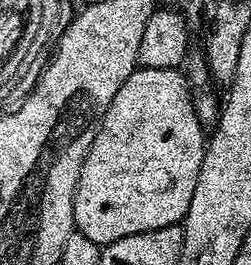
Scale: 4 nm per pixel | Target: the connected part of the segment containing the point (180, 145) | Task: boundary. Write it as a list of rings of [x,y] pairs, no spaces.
[[[137,68],[118,88],[118,96],[110,100],[110,108],[106,108],[106,116],[100,119],[100,131],[96,133],[94,144],[88,149],[86,160],[82,164],[82,172],[78,176],[78,188],[74,192],[74,224],[76,229],[94,240],[101,248],[114,240],[122,240],[122,236],[134,236],[138,232],[150,232],[154,228],[166,228],[183,223],[186,212],[190,208],[190,200],[194,197],[194,184],[198,180],[198,168],[202,168],[202,156],[206,145],[206,126],[200,121],[194,101],[194,90],[187,77],[183,78],[180,70],[159,70],[158,68]]]

